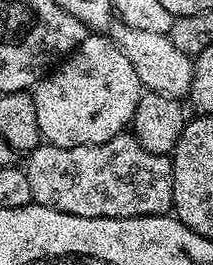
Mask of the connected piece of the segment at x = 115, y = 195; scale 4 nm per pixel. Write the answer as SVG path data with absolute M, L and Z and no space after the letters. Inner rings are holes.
M124 132L105 140L105 144L89 144L77 148L61 148L40 144L26 155L25 169L29 188L33 188L32 203L48 206L57 212L86 218L153 218L163 216L172 209L173 168L166 154L145 152L134 134Z

